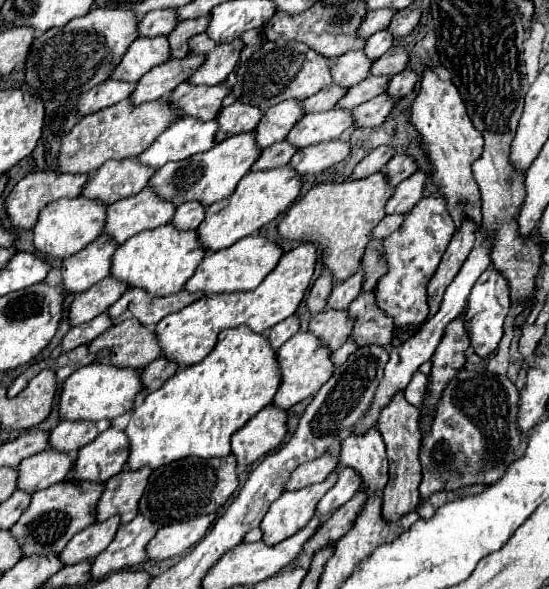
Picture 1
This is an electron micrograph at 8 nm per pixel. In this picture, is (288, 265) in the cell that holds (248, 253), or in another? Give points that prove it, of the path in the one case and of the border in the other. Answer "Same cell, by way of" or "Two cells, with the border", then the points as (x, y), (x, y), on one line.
Two cells, with the border (205, 296), (256, 289), (266, 278), (266, 275), (276, 267), (283, 253)

